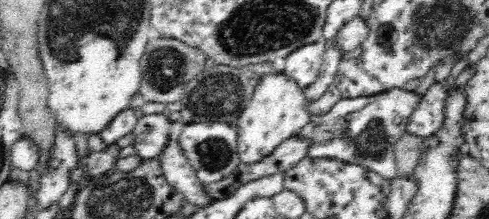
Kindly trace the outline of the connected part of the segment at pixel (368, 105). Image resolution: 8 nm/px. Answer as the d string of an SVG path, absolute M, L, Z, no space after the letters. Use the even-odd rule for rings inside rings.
M394 88L376 95L340 99L326 113L311 113L308 123L292 136L308 142L306 156L311 159L334 159L358 165L391 181L398 177L396 142L407 131L410 116L421 96L416 91Z

